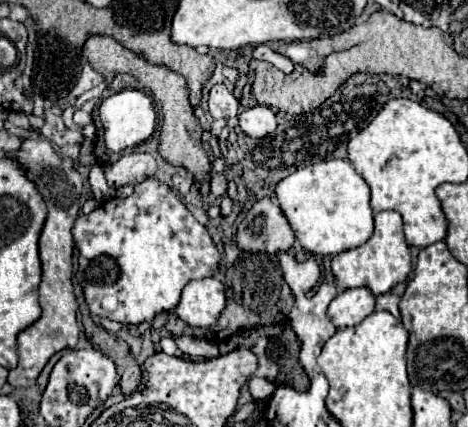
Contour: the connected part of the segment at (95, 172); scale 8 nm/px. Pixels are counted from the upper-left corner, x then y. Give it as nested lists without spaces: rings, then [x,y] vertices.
[[[93,164],[91,172],[89,172],[89,184],[91,184],[91,192],[95,196],[95,200],[101,204],[105,200],[115,198],[115,190],[107,184],[105,176],[103,176],[103,166],[101,164]]]

